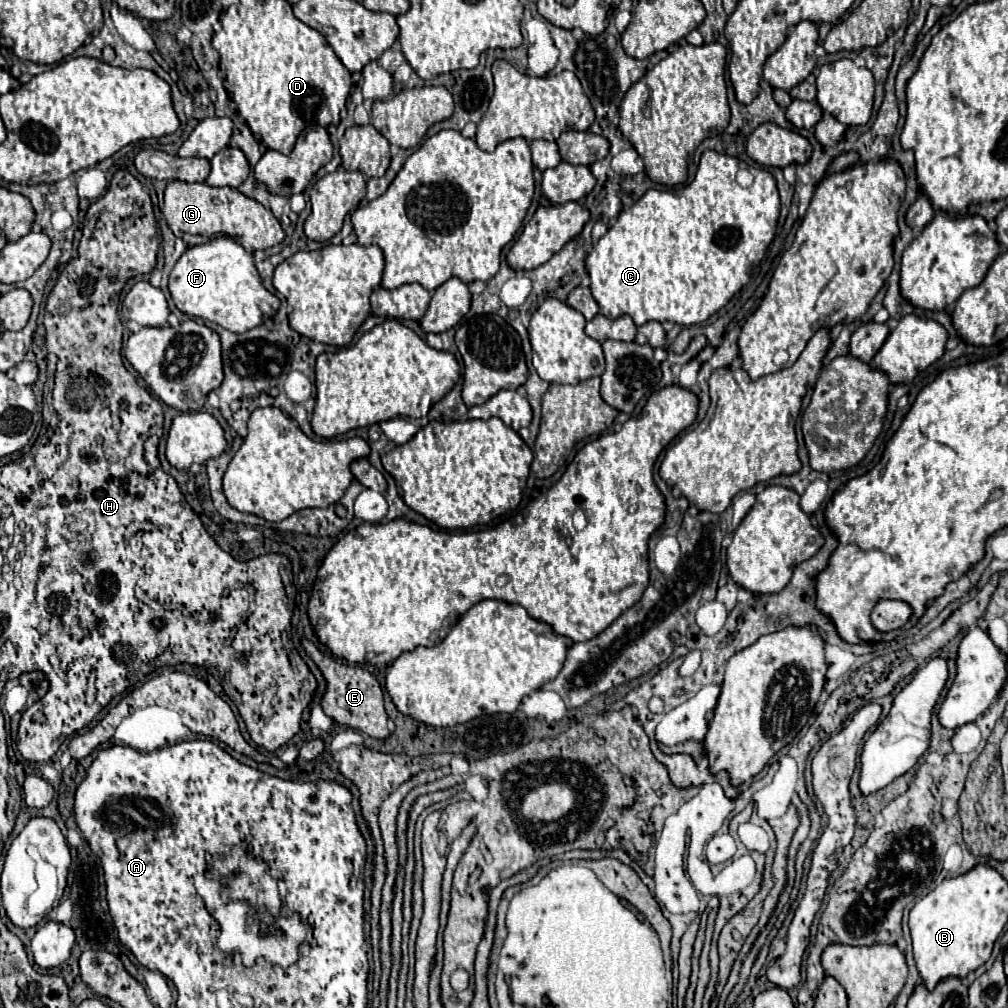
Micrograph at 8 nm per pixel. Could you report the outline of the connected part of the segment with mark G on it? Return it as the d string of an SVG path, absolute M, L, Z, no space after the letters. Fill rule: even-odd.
M170 180L164 190L164 208L162 214L174 232L188 246L206 244L220 234L234 238L248 252L264 250L276 246L284 240L284 230L270 210L260 202L244 196L236 188L212 188L208 184L188 184L180 180Z

